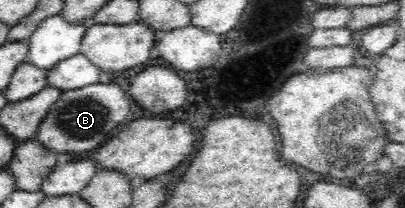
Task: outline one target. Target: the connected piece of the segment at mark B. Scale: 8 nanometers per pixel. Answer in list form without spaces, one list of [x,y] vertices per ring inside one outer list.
[[[95,83],[63,92],[42,121],[36,139],[45,147],[62,153],[63,157],[67,152],[82,153],[96,149],[108,141],[109,134],[117,131],[128,117],[130,107],[126,91],[116,83]]]

